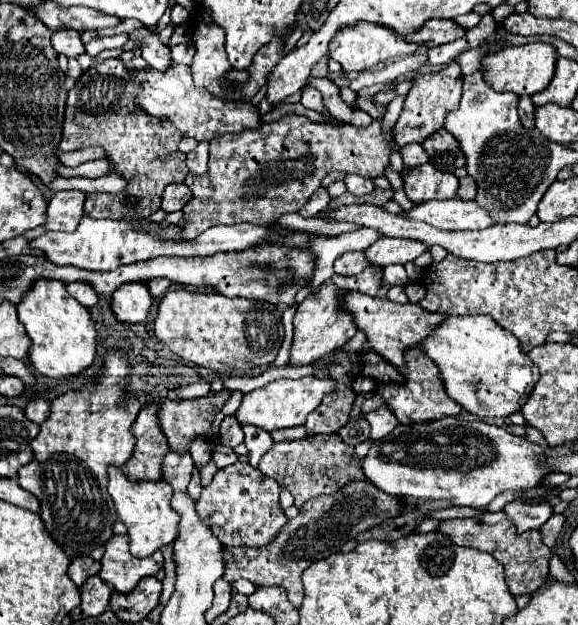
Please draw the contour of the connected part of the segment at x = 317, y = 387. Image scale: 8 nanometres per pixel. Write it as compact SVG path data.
M306 375L300 379L278 379L260 389L254 389L252 393L246 393L240 409L236 411L236 419L240 423L258 425L264 431L276 431L276 429L304 425L306 417L318 407L318 403L322 403L324 395L330 395L334 389L336 389L336 379L332 379L332 377L320 379L316 375Z

